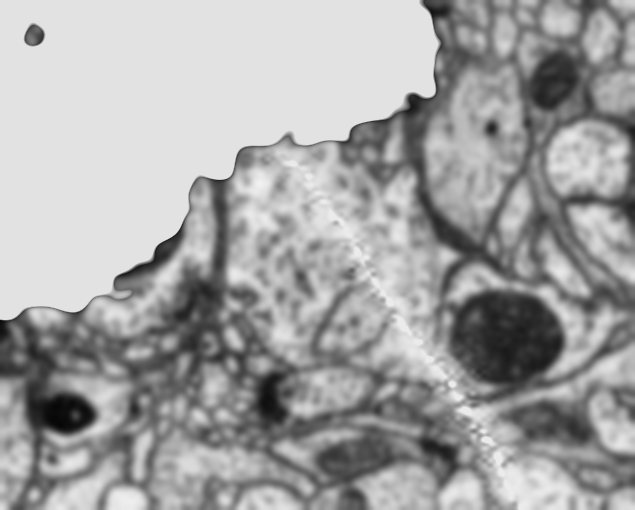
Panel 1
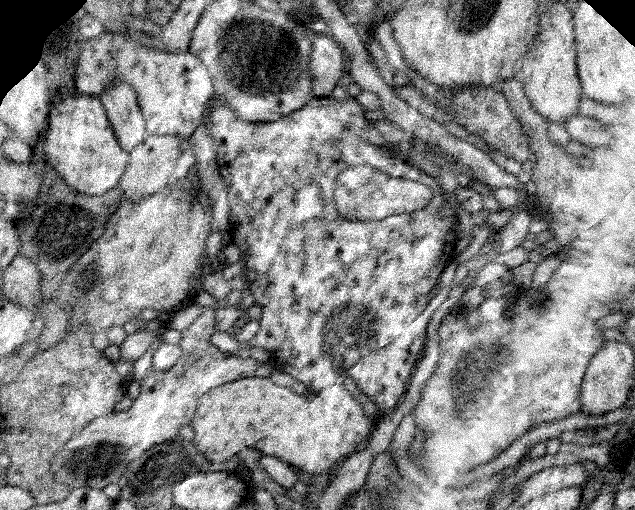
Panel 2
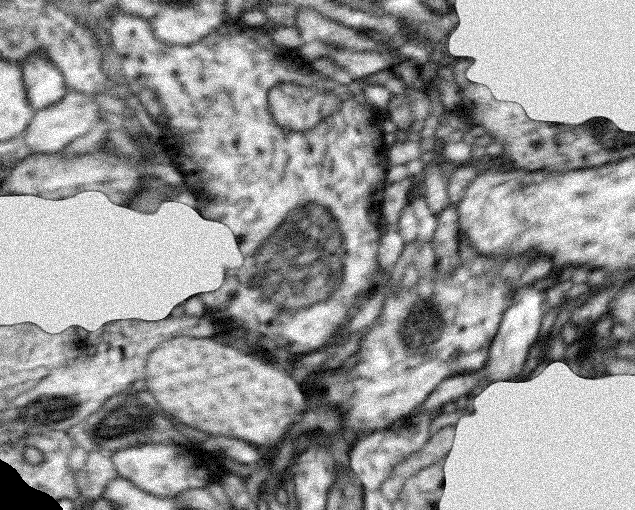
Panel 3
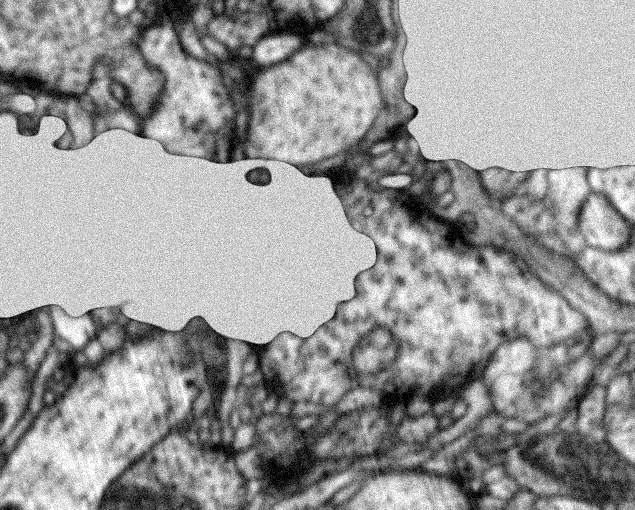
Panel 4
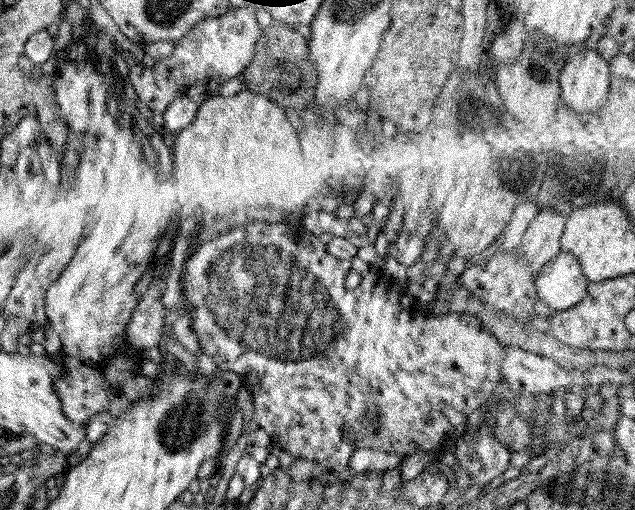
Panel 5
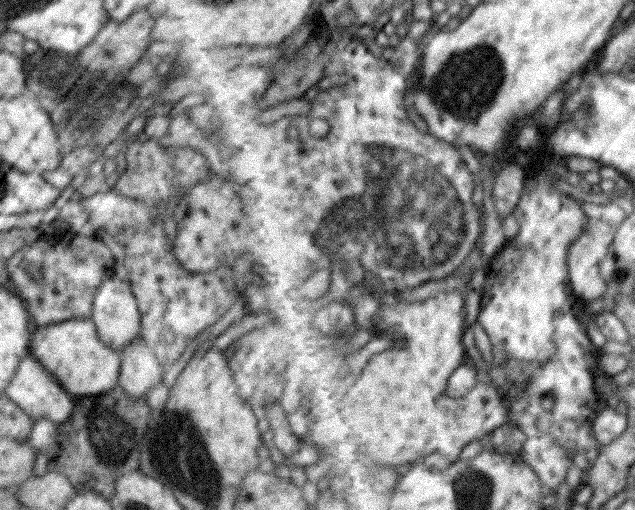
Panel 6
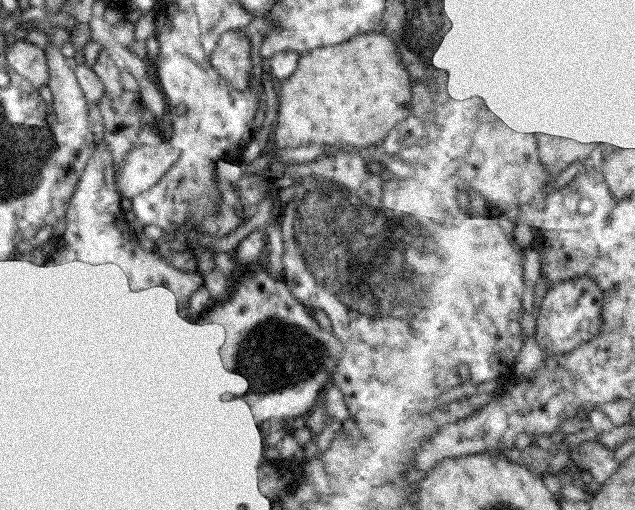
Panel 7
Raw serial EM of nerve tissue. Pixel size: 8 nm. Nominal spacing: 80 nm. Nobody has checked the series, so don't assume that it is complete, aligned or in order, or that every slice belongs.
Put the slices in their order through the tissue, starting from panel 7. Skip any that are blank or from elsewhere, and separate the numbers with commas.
7, 6, 5, 4, 3, 2, 1

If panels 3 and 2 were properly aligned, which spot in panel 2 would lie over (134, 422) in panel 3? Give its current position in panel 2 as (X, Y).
(165, 472)

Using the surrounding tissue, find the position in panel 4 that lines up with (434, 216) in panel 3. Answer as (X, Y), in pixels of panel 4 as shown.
(202, 352)

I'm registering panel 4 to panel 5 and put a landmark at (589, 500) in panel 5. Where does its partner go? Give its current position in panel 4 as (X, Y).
(555, 464)

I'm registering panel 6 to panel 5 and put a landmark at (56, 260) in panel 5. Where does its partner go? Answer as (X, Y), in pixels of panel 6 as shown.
(585, 257)

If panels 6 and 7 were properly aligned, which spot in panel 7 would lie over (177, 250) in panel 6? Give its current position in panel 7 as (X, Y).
(607, 296)

